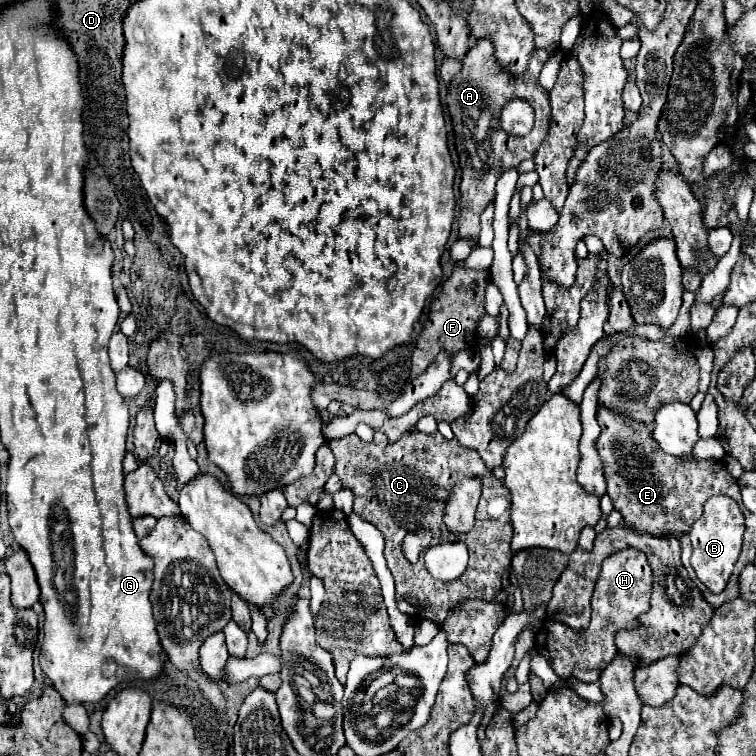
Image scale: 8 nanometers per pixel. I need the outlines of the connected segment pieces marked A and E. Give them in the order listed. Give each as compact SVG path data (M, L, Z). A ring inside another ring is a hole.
M484 37L476 41L474 47L470 47L470 51L464 55L460 73L448 85L446 105L452 117L454 145L456 145L460 169L462 169L458 239L478 237L480 213L494 199L494 185L498 177L504 171L518 167L518 163L522 163L524 159L530 159L532 153L536 151L536 145L540 145L540 141L544 139L544 133L548 133L548 93L538 85L538 75L542 71L542 65L548 61L548 57L550 57L548 51L534 49L526 71L522 75L510 75L498 65L490 37ZM516 97L528 101L536 109L534 127L524 137L508 135L498 125L498 115L502 107Z
M598 409L598 425L602 429L596 447L600 449L600 457L604 457L604 469L606 469L606 483L608 483L608 495L612 499L612 505L616 511L622 513L624 523L636 531L646 531L646 533L676 533L682 541L682 565L686 571L690 571L690 553L692 545L688 541L686 533L690 525L694 523L694 515L702 513L704 501L710 499L712 495L728 495L732 497L738 505L742 503L740 497L740 487L736 485L736 479L724 469L722 461L716 459L706 459L706 461L686 461L682 463L680 459L666 455L650 435L648 425L638 425L638 421L624 421L624 417L616 417L616 413L608 413L606 409Z

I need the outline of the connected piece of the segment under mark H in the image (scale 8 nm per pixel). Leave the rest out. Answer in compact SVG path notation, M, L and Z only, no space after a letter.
M624 549L618 551L614 555L610 555L608 559L604 559L602 563L602 571L598 575L598 581L594 585L594 595L592 595L592 623L584 633L576 633L572 629L568 629L566 625L560 625L556 621L546 621L540 631L536 633L536 651L546 657L546 661L550 663L550 667L560 675L560 677L576 677L578 681L590 683L596 681L598 675L604 671L606 663L612 661L612 657L618 653L616 645L614 645L614 635L618 629L622 627L636 627L640 625L640 615L648 611L648 597L652 593L652 571L648 569L648 559L644 557L644 553L636 551L636 549Z

